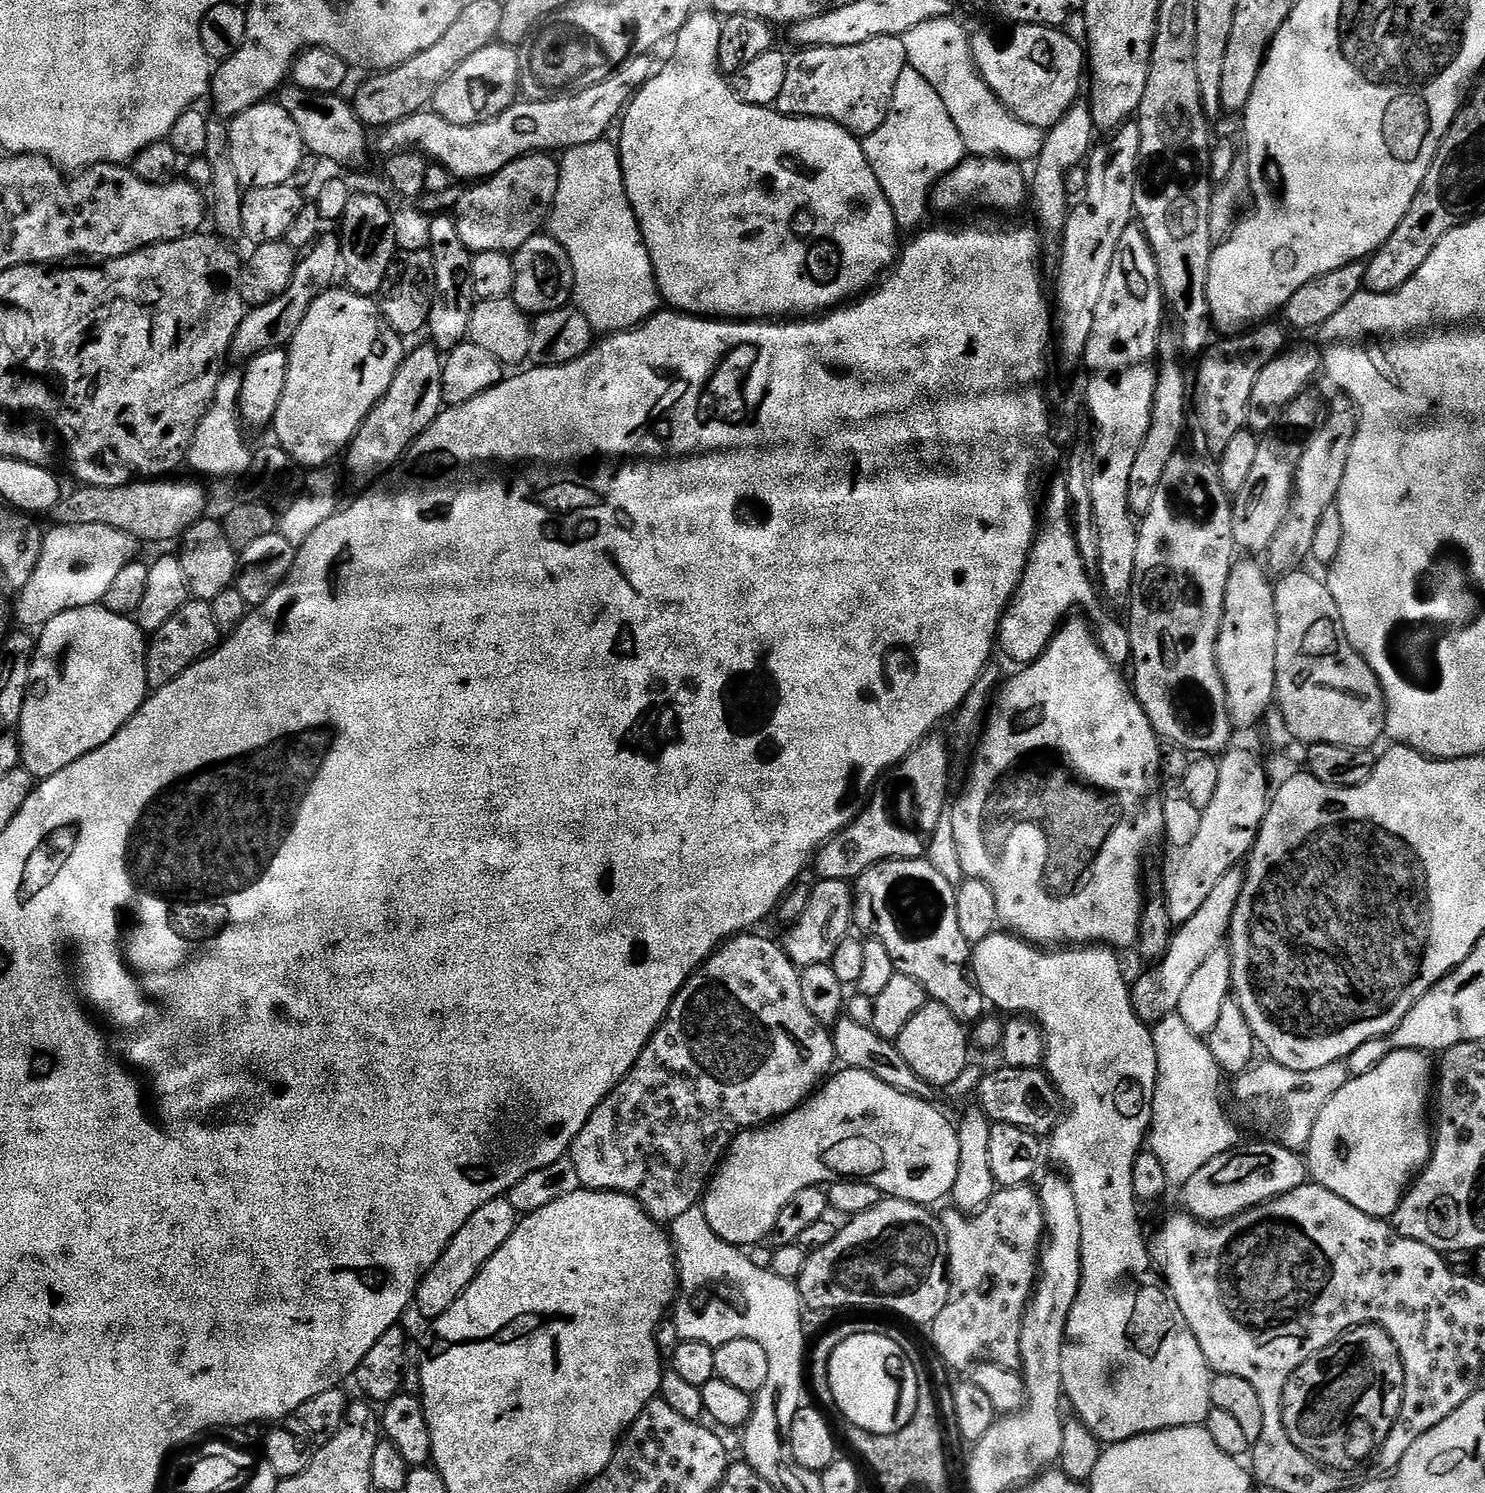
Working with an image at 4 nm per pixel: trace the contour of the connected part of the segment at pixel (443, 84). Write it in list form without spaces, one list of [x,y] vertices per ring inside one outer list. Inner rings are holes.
[[[487,42],[473,48],[430,92],[431,111],[453,120],[455,124],[469,124],[489,111],[488,103],[495,92],[512,88],[520,80],[517,49],[503,42]]]

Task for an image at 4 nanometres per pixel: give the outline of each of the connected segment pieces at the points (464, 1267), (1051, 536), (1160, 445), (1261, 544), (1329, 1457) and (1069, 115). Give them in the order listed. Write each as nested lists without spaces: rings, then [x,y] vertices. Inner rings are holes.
[[[506,1198],[491,1200],[486,1202],[486,1206],[478,1206],[478,1210],[474,1210],[474,1214],[470,1214],[470,1218],[466,1218],[466,1226],[462,1226],[462,1230],[458,1230],[458,1234],[454,1234],[454,1238],[448,1243],[446,1250],[442,1250],[438,1262],[434,1262],[431,1270],[424,1275],[424,1280],[416,1291],[414,1312],[416,1308],[417,1314],[425,1322],[437,1320],[442,1314],[446,1314],[446,1310],[450,1310],[450,1306],[454,1306],[454,1302],[458,1302],[458,1298],[464,1293],[466,1286],[470,1286],[470,1282],[474,1282],[474,1278],[482,1270],[482,1266],[486,1266],[486,1262],[490,1262],[490,1258],[494,1258],[494,1254],[500,1249],[502,1242],[506,1242],[506,1238],[510,1238],[510,1234],[514,1234],[517,1219],[518,1213]]]
[[[1043,527],[1033,541],[1027,566],[1023,570],[1012,601],[1008,603],[1000,619],[997,628],[999,651],[1001,648],[1008,659],[1018,662],[1017,665],[1031,664],[1043,654],[1055,635],[1062,620],[1060,612],[1080,606],[1099,648],[1110,658],[1112,664],[1119,668],[1125,667],[1131,661],[1132,654],[1127,625],[1121,621],[1119,623],[1104,610],[1100,602],[1101,597],[1095,591],[1097,592],[1097,589],[1085,570],[1075,537],[1068,533],[1066,528],[1064,530]]]
[[[1175,339],[1160,340],[1150,430],[1146,430],[1146,438],[1142,438],[1142,446],[1138,449],[1138,458],[1134,458],[1134,467],[1130,469],[1128,510],[1140,518],[1150,510],[1154,502],[1154,490],[1158,490],[1158,482],[1162,482],[1162,474],[1166,471],[1170,458],[1174,458],[1181,451],[1180,438],[1184,434],[1184,414],[1188,414],[1190,410],[1190,402],[1186,397],[1188,388],[1184,386],[1184,368],[1176,361],[1176,352],[1178,353],[1178,344]]]
[[[1272,438],[1260,440],[1258,458],[1250,469],[1250,475],[1246,478],[1246,486],[1242,486],[1242,490],[1238,490],[1232,500],[1232,537],[1237,549],[1243,550],[1245,548],[1248,551],[1245,553],[1248,554],[1256,554],[1252,552],[1267,553],[1270,542],[1274,538],[1274,534],[1278,532],[1278,526],[1284,521],[1288,513],[1288,506],[1292,501],[1292,483],[1296,473],[1297,449],[1295,447],[1292,449],[1292,444],[1288,440],[1268,439]]]
[[[1377,1324],[1352,1328],[1288,1379],[1282,1398],[1286,1434],[1315,1464],[1337,1474],[1352,1474],[1359,1464],[1367,1465],[1386,1442],[1386,1434],[1402,1410],[1405,1382],[1394,1338]]]
[[[1077,102],[1065,113],[1057,124],[1047,129],[1040,155],[1034,161],[1036,173],[1030,176],[1030,204],[1036,207],[1039,227],[1045,233],[1063,233],[1064,223],[1068,221],[1070,195],[1067,190],[1068,171],[1076,165],[1083,165],[1094,147],[1092,135],[1097,135],[1096,123],[1092,120],[1092,110],[1087,103]]]

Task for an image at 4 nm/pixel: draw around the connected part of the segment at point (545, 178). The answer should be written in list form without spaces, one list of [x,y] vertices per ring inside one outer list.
[[[544,150],[517,156],[491,176],[468,186],[473,188],[466,189],[457,198],[454,219],[458,234],[473,254],[507,249],[507,244],[511,245],[525,231],[523,228],[535,214],[536,207],[543,200],[545,203],[556,191],[556,177],[560,174],[560,166],[548,156],[551,155]]]

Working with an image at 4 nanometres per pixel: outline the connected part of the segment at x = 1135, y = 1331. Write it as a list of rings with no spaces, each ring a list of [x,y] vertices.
[[[993,930],[989,936],[979,940],[970,952],[970,975],[985,1001],[991,1007],[993,1004],[994,1007],[1008,1012],[1004,1014],[1019,1014],[1021,1017],[1031,1018],[1038,1025],[1044,1037],[1042,1068],[1052,1081],[1052,1085],[1057,1088],[1063,1107],[1066,1109],[1066,1114],[1061,1115],[1046,1144],[1047,1155],[1048,1152],[1052,1155],[1053,1162],[1061,1168],[1057,1169],[1063,1173],[1068,1185],[1074,1190],[1074,1202],[1078,1202],[1078,1222],[1082,1222],[1082,1278],[1078,1298],[1070,1310],[1064,1335],[1062,1382],[1067,1403],[1072,1403],[1072,1408],[1076,1411],[1073,1412],[1075,1419],[1085,1424],[1095,1434],[1096,1439],[1105,1445],[1121,1444],[1124,1440],[1143,1436],[1145,1432],[1160,1432],[1164,1428],[1190,1428],[1203,1425],[1207,1421],[1208,1413],[1213,1409],[1210,1402],[1210,1382],[1214,1375],[1202,1354],[1202,1346],[1198,1346],[1198,1338],[1194,1338],[1186,1318],[1182,1318],[1182,1310],[1178,1310],[1178,1302],[1168,1291],[1163,1276],[1153,1270],[1150,1244],[1146,1236],[1144,1240],[1144,1232],[1140,1229],[1140,1212],[1136,1209],[1138,1207],[1136,1159],[1139,1158],[1150,1136],[1152,1103],[1158,1078],[1158,1054],[1154,1050],[1152,1028],[1138,1018],[1132,1005],[1129,981],[1124,981],[1124,972],[1120,969],[1120,960],[1116,956],[1119,955],[1107,946],[1060,946],[1055,950],[1045,950],[1004,930]]]

